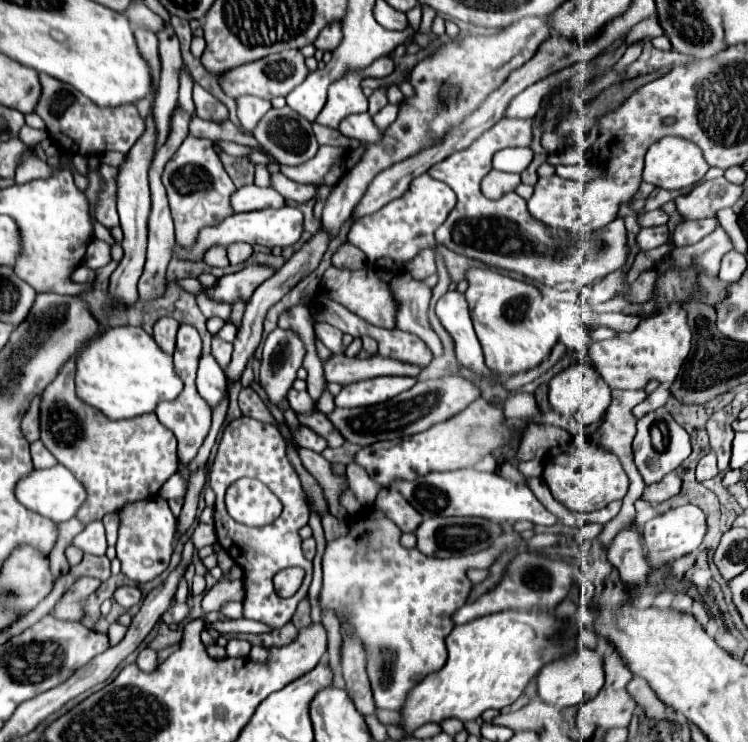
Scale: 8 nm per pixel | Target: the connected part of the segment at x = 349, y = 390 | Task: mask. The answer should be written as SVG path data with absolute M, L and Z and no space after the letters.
M380 376L380 378L360 380L360 382L342 386L334 402L336 406L342 406L342 408L380 404L382 400L390 400L400 392L412 388L414 384L416 384L416 378L404 378L404 376Z

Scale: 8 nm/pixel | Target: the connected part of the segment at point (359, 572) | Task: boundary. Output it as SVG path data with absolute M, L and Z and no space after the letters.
M376 510L360 518L360 522L354 528L350 528L350 532L344 538L334 540L326 546L322 560L324 582L320 592L322 608L334 608L336 614L342 612L342 608L350 608L350 622L354 624L358 638L366 644L368 650L368 678L372 684L374 700L378 708L396 710L396 712L404 708L408 692L428 674L438 672L446 662L444 640L454 628L450 616L466 602L466 596L472 588L472 582L466 578L466 570L488 568L502 550L500 546L492 546L478 554L442 560L442 558L424 556L416 548L412 550L402 548L398 542L400 534L402 532L398 530L398 526L394 526L392 520L384 518Z

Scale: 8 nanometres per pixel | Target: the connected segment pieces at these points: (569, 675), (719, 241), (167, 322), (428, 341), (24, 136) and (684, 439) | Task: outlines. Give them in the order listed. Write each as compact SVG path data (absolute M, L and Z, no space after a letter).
M580 648L570 660L558 660L558 664L546 664L542 672L536 676L538 698L556 708L568 708L592 700L604 684L604 670L602 670L602 656L596 650Z
M718 226L712 234L702 238L698 244L676 248L672 252L672 262L680 268L686 268L686 264L698 264L702 268L702 274L716 276L720 268L720 256L724 252L730 252L730 248L732 248L732 238L722 226Z
M160 318L160 320L154 324L154 340L156 340L158 346L164 348L164 352L168 352L168 354L174 352L178 328L180 328L180 324L178 324L174 318Z
M402 272L392 278L390 292L398 304L396 328L422 338L422 342L432 350L432 354L440 356L442 344L438 336L432 332L426 316L428 302L432 296L428 284L412 278L408 272Z
M24 126L22 132L18 134L18 138L20 138L26 146L36 146L36 144L42 142L46 136L48 136L46 130L34 130L34 128L30 128L30 126Z
M658 408L638 420L638 432L634 436L634 462L646 484L662 480L668 472L678 468L690 456L690 438L688 432L664 410Z

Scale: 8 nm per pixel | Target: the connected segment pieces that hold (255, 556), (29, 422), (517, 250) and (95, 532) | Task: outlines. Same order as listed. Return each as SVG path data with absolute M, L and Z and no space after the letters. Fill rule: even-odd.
M246 416L232 420L222 434L218 454L212 464L210 486L216 492L214 526L216 526L218 542L244 572L244 588L246 588L244 618L266 622L272 628L282 628L286 622L290 622L292 614L296 612L298 602L302 598L306 598L306 594L308 594L308 588L312 582L312 562L304 556L302 538L298 534L298 530L308 524L310 508L306 502L306 494L302 490L302 482L286 456L286 442L280 436L278 428L272 424L258 422L254 418L246 418ZM236 476L256 476L278 496L284 510L272 524L266 524L260 528L250 528L250 526L238 524L234 518L230 518L230 514L226 512L226 506L224 506L224 492L232 482L236 482ZM288 566L304 568L306 576L304 576L300 590L292 598L280 598L274 592L272 578L276 572L280 572Z
M38 398L32 400L30 408L26 410L24 418L22 418L22 434L28 442L34 442L40 438L40 428L38 428Z
M500 120L482 136L478 136L466 150L454 152L446 160L434 164L428 174L456 192L456 206L446 218L446 222L436 230L436 242L448 250L462 254L466 258L480 260L482 264L518 272L530 280L556 290L578 290L582 286L594 284L596 280L618 270L626 262L626 228L624 218L612 220L602 232L592 232L590 236L574 236L568 232L554 232L544 224L538 224L526 208L526 200L516 192L508 192L498 200L490 200L482 194L480 182L492 168L494 152L508 146L528 146L532 138L532 120Z
M90 522L78 536L74 536L72 546L96 556L106 554L106 534L102 522Z

